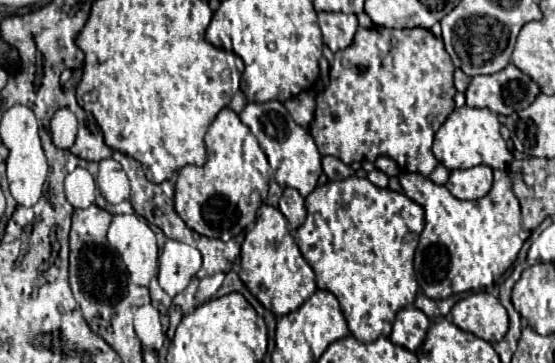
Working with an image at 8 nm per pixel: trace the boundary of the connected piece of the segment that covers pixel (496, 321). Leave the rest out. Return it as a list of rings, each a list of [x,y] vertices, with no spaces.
[[[475,292],[459,300],[451,310],[451,320],[461,330],[491,344],[499,342],[507,334],[507,310],[487,292]]]

